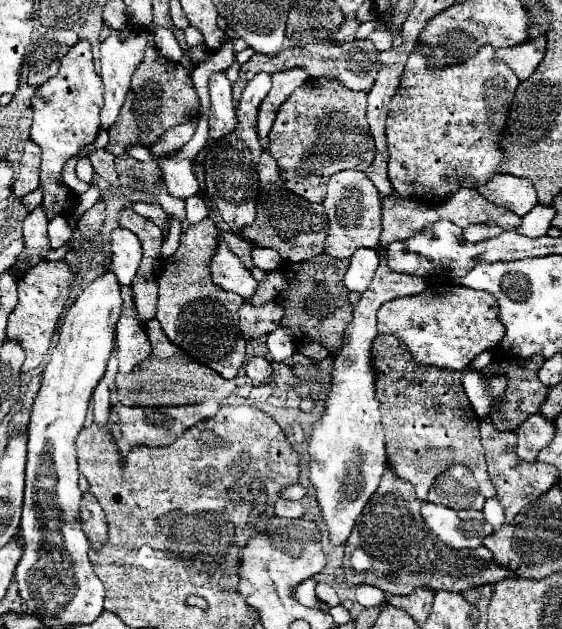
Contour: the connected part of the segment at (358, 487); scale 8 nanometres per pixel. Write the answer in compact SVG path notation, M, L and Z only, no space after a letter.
M386 249L380 251L380 265L370 287L362 293L360 301L354 305L354 317L344 331L342 351L336 355L332 365L330 391L324 401L324 415L314 421L312 435L308 439L310 455L310 485L316 491L320 505L320 519L328 529L328 541L332 547L346 543L356 517L362 513L364 505L378 489L380 477L386 463L384 429L380 419L380 403L376 401L376 371L372 369L372 343L378 337L376 313L378 309L398 297L418 295L428 287L424 277L414 277L406 273L394 273L386 265Z

